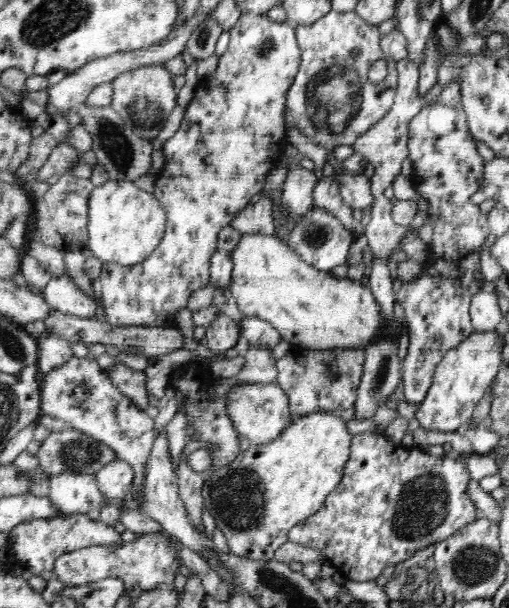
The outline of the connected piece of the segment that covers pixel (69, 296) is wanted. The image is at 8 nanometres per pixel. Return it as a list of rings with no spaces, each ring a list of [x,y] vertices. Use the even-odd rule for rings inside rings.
[[[69,276],[51,278],[41,292],[51,309],[77,317],[95,317],[96,301],[86,295]]]

